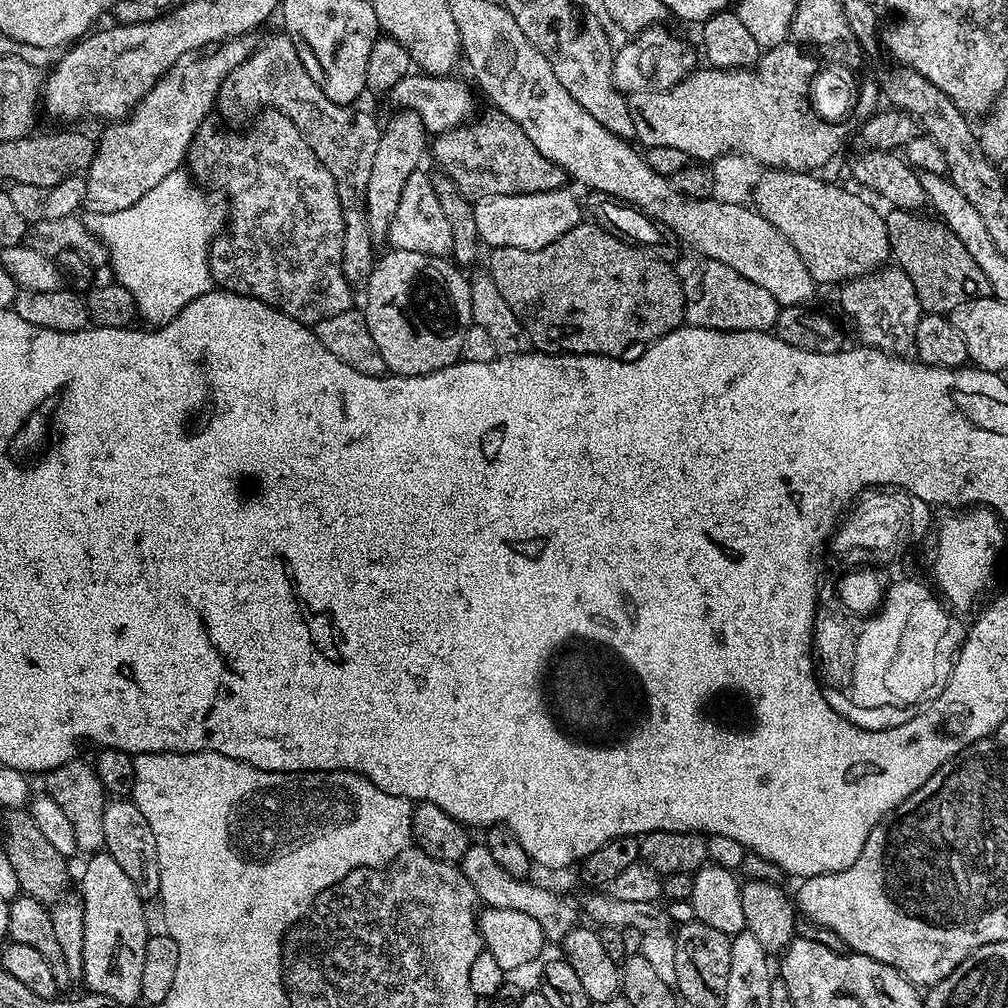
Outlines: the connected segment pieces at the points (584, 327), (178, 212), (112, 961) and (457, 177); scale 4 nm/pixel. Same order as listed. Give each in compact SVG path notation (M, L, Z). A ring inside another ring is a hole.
M581 222L575 224L562 238L550 242L542 250L527 252L517 248L493 248L487 253L488 268L487 275L492 277L494 283L498 286L498 291L502 293L502 298L506 298L506 306L514 310L514 314L522 322L524 335L528 337L531 347L542 352L577 352L578 354L594 354L595 356L616 356L623 350L627 344L647 345L649 342L664 336L667 332L673 332L675 328L681 327L685 323L684 318L684 285L682 283L681 273L676 273L670 265L664 260L659 260L656 256L651 256L651 251L637 246L635 243L625 242L612 233L601 228L595 222Z
M177 170L166 174L154 190L142 194L142 198L138 198L134 206L126 206L126 210L118 210L114 214L85 211L82 216L84 225L106 246L110 272L116 275L113 276L115 283L126 286L126 290L134 294L137 313L145 316L152 326L169 324L185 306L194 302L194 298L214 288L208 269L208 249L225 227L226 204L215 191L203 192L195 186L200 187L187 171Z
M101 850L87 857L88 865L80 876L79 899L84 908L85 933L82 934L82 962L85 984L89 993L98 996L108 996L117 1005L137 1003L140 1000L142 986L142 962L146 962L146 942L150 935L148 920L144 917L145 901L140 899L134 882L126 875L126 870L114 862L114 858L107 850Z
M488 110L479 120L439 133L431 143L430 154L441 164L443 175L450 177L469 198L502 194L534 194L565 187L564 171L550 158L542 158L534 142L522 134L522 126L501 112Z

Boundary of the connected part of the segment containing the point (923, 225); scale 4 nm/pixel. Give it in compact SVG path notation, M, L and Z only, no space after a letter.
M892 210L884 216L884 225L888 231L888 247L890 249L891 259L894 261L895 267L901 268L906 274L906 278L910 278L910 282L914 282L914 294L918 294L918 302L921 309L928 314L950 314L958 306L962 306L968 300L977 300L979 296L987 296L990 293L990 282L986 282L986 274L982 274L982 270L978 270L978 262L974 262L974 258L970 258L970 253L966 250L966 246L962 246L962 242L958 242L958 238L951 232L947 226L939 219L931 218L927 220L926 217L920 216L924 214L917 214L912 210Z

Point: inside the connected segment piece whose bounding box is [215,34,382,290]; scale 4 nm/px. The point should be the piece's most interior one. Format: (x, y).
(274, 77)

